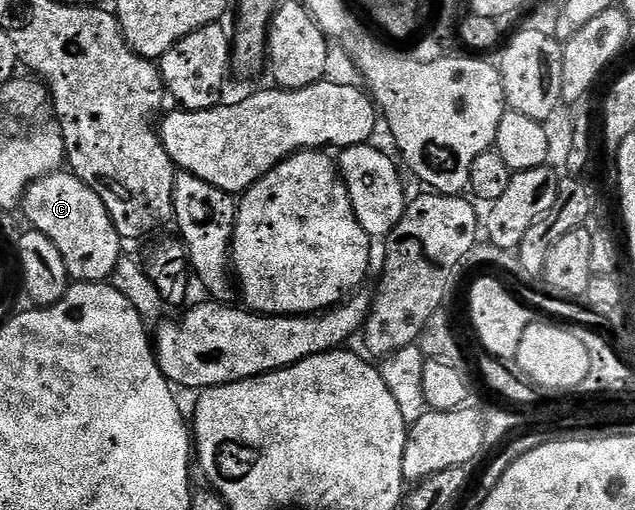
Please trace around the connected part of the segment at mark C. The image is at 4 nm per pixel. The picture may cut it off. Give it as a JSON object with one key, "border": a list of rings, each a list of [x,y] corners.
{"border":[[[61,170],[35,179],[26,189],[20,211],[33,230],[48,237],[48,241],[60,249],[66,274],[74,283],[107,282],[124,256],[124,240],[116,225],[112,225],[104,201],[100,201],[93,189],[72,173]]]}

